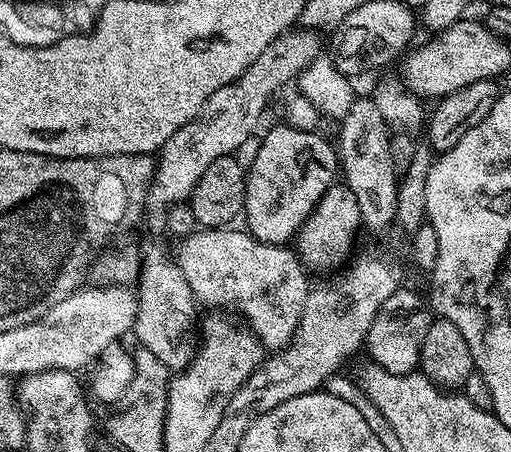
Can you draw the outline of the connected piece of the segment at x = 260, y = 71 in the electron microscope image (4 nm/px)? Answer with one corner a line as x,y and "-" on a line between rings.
291,28
272,40
260,56
232,84
224,84
200,108
198,115
184,124
157,151
153,181
145,191
144,224
154,234
166,234
166,211
172,206
185,203
193,195
196,184
216,160
231,157
250,137
270,102
270,97
281,86
295,81
298,75
313,64
324,50
324,42
310,28

